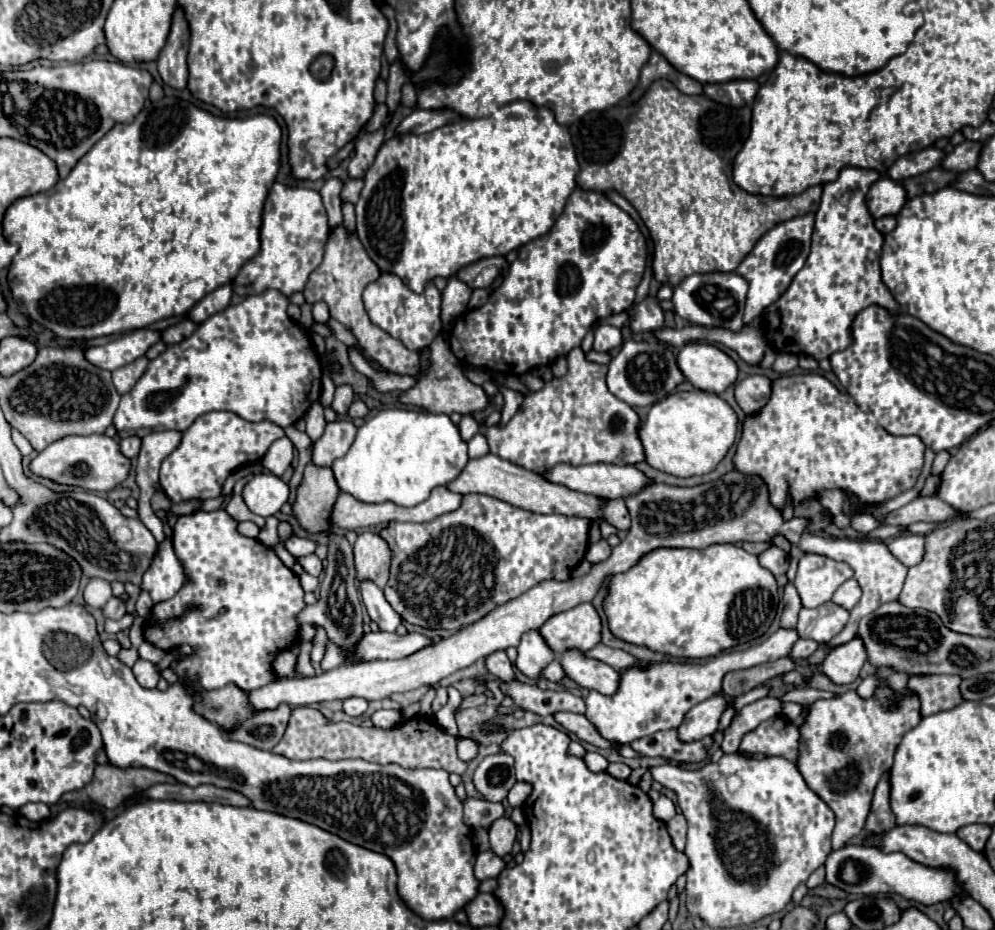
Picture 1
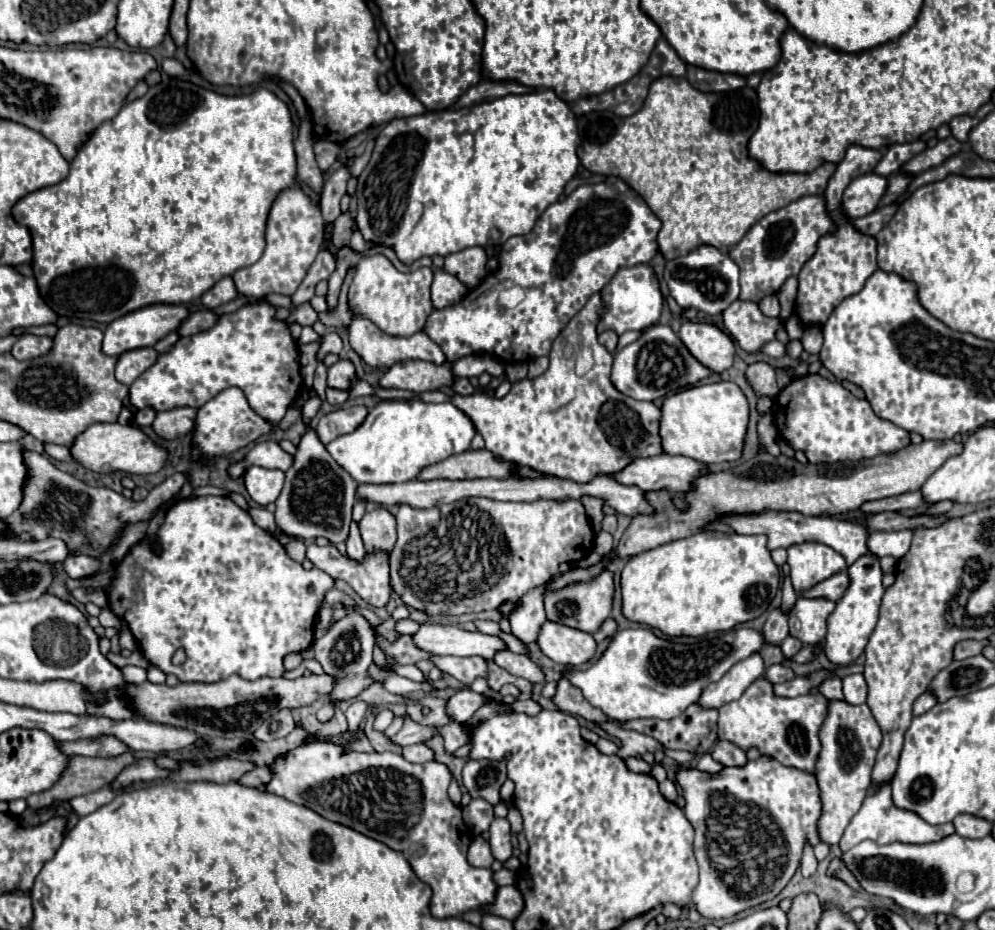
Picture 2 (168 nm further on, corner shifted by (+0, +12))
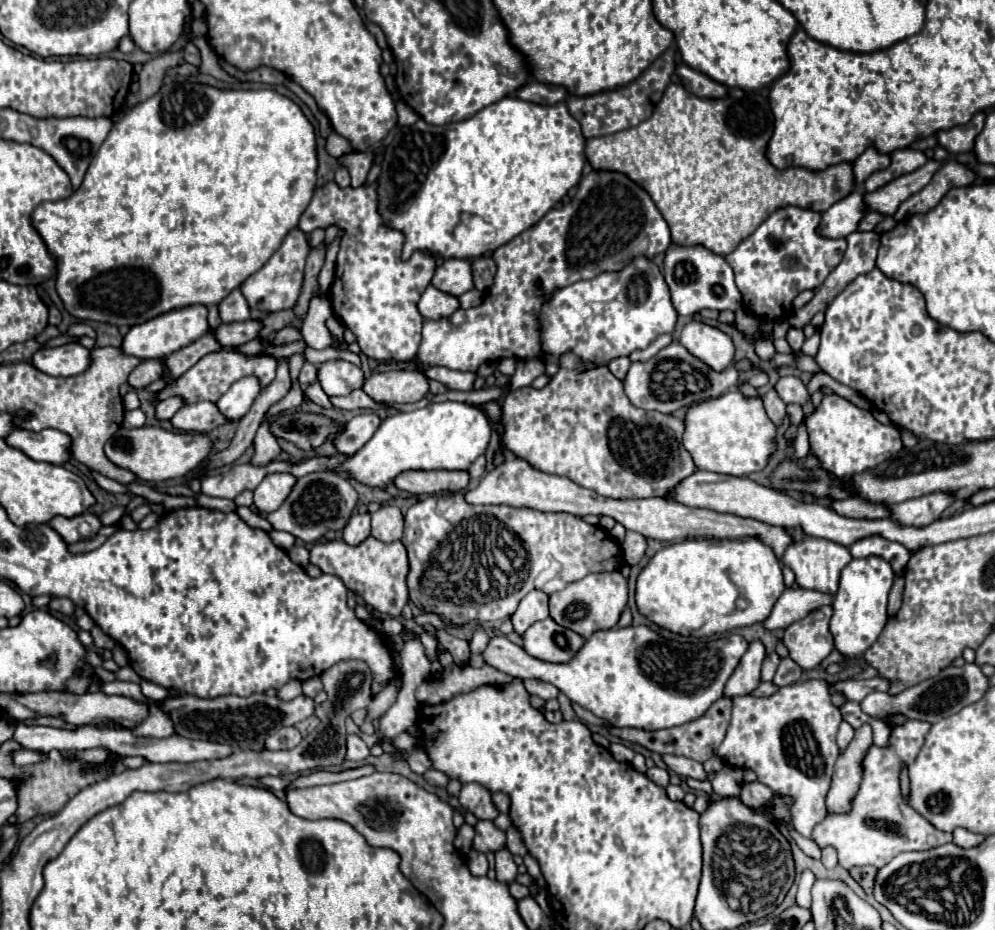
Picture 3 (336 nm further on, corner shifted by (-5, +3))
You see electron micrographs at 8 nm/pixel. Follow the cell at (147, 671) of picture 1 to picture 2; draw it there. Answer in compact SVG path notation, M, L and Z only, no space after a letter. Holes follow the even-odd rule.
M125 666L123 668L123 678L127 682L133 682L133 684L143 684L147 680L147 670L137 668L137 666Z

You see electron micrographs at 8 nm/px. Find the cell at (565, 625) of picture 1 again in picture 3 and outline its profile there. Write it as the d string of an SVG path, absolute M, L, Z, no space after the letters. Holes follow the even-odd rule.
M592 573L576 583L570 583L566 589L550 595L550 617L588 639L596 629L612 629L616 627L622 609L628 603L628 583L622 573Z

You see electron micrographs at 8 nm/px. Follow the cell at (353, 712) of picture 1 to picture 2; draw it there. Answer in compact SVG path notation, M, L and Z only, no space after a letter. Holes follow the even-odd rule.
M355 698L355 700L349 704L349 708L347 708L347 712L345 712L345 716L347 716L347 724L349 724L349 732L357 730L357 728L363 724L367 712L369 712L369 704L367 704L365 700Z

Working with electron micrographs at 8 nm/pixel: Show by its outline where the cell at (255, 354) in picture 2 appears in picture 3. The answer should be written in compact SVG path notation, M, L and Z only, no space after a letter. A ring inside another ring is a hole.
M224 347L224 351L220 351L220 353L210 353L210 355L202 357L192 369L188 369L182 377L178 377L176 383L162 389L158 393L158 399L162 401L170 395L180 395L186 403L196 403L200 399L218 401L220 395L224 395L224 391L228 391L228 387L236 379L242 379L244 375L256 375L262 381L262 387L266 387L276 375L276 359L274 357L258 357L258 355L246 357L246 355L236 353L232 347Z

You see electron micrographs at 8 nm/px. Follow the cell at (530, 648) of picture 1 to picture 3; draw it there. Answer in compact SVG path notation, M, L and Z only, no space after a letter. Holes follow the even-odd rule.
M530 591L512 615L514 631L522 635L532 623L548 617L548 595L544 591Z

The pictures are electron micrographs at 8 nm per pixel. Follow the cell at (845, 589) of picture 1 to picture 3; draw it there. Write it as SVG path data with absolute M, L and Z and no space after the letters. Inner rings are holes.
M790 587L780 595L772 613L762 621L762 625L764 625L764 629L784 629L784 627L788 627L788 623L802 619L816 607L830 605L830 603L832 603L830 595L820 595L818 591Z

